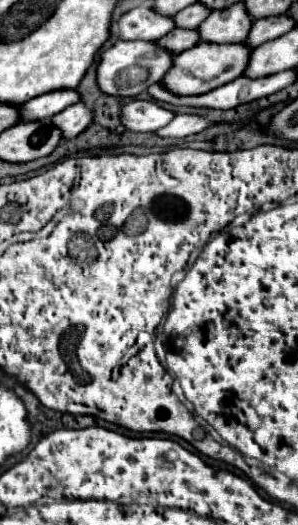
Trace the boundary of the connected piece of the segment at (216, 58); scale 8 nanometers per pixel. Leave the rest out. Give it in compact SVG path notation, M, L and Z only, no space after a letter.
M241 42L241 44L197 44L189 50L177 54L173 68L165 74L165 78L161 82L175 94L209 92L213 88L219 88L221 84L235 80L237 76L243 76L245 68L249 64L251 52L253 50L245 42Z

